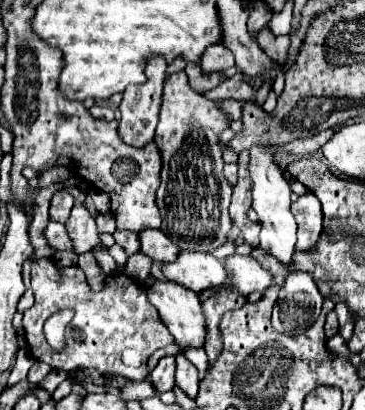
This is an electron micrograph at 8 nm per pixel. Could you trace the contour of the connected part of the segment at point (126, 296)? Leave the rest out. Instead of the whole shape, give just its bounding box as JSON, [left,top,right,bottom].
[23,258,173,380]

